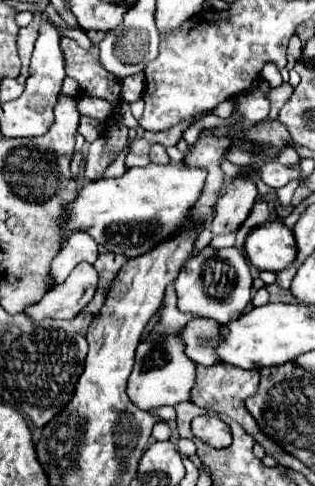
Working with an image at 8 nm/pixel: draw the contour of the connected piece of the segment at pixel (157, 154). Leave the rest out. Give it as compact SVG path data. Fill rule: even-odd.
M153 144L153 146L151 146L149 158L151 158L151 162L155 162L155 164L169 164L169 162L171 162L169 156L167 156L167 152L165 152L165 146L161 146L161 144Z

